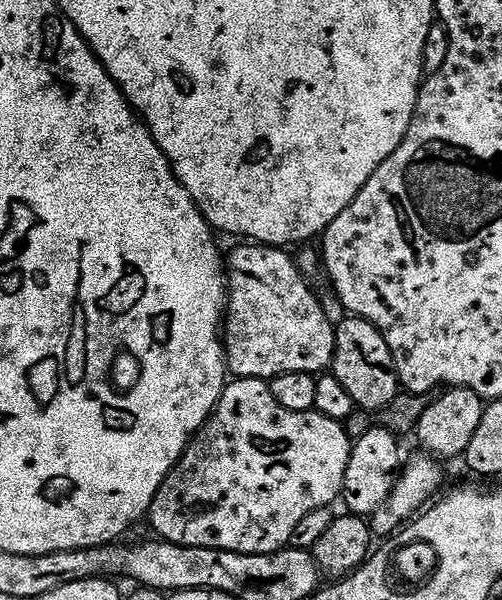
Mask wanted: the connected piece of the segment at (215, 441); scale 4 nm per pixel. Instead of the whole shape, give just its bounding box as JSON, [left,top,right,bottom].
[151,377,351,555]

